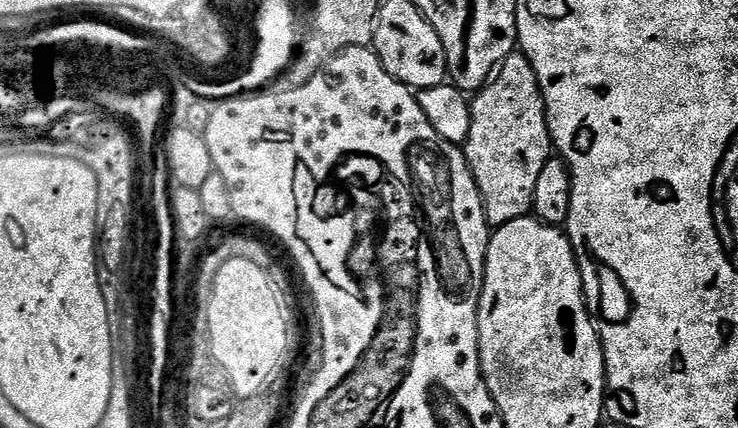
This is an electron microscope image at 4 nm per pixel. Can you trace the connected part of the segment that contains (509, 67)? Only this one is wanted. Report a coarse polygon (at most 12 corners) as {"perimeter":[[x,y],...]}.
{"perimeter":[[517,50],[471,97],[462,145],[489,225],[532,212],[553,155]]}

